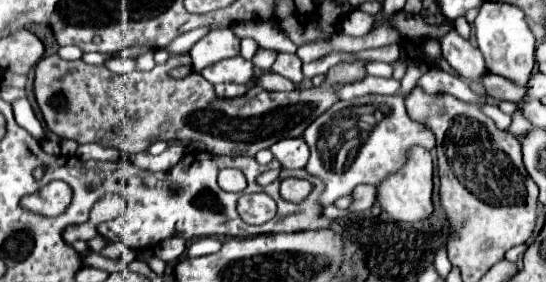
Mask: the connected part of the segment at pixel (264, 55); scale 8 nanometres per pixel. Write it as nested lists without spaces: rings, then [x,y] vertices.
[[[260,48],[260,50],[258,50],[258,54],[254,56],[252,64],[254,64],[258,70],[262,70],[262,72],[272,72],[272,62],[276,60],[276,56],[278,56],[276,52]]]

